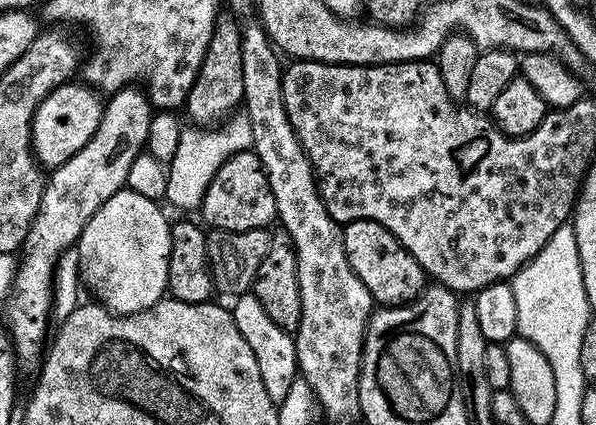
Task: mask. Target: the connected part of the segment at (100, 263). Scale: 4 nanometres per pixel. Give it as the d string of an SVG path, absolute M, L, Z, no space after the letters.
M123 189L112 193L96 213L92 213L92 221L84 225L76 248L79 251L79 272L81 282L91 291L93 298L105 310L116 315L132 315L156 305L167 294L168 285L168 253L170 252L171 220L161 211L159 204L148 197L140 197L140 193Z

